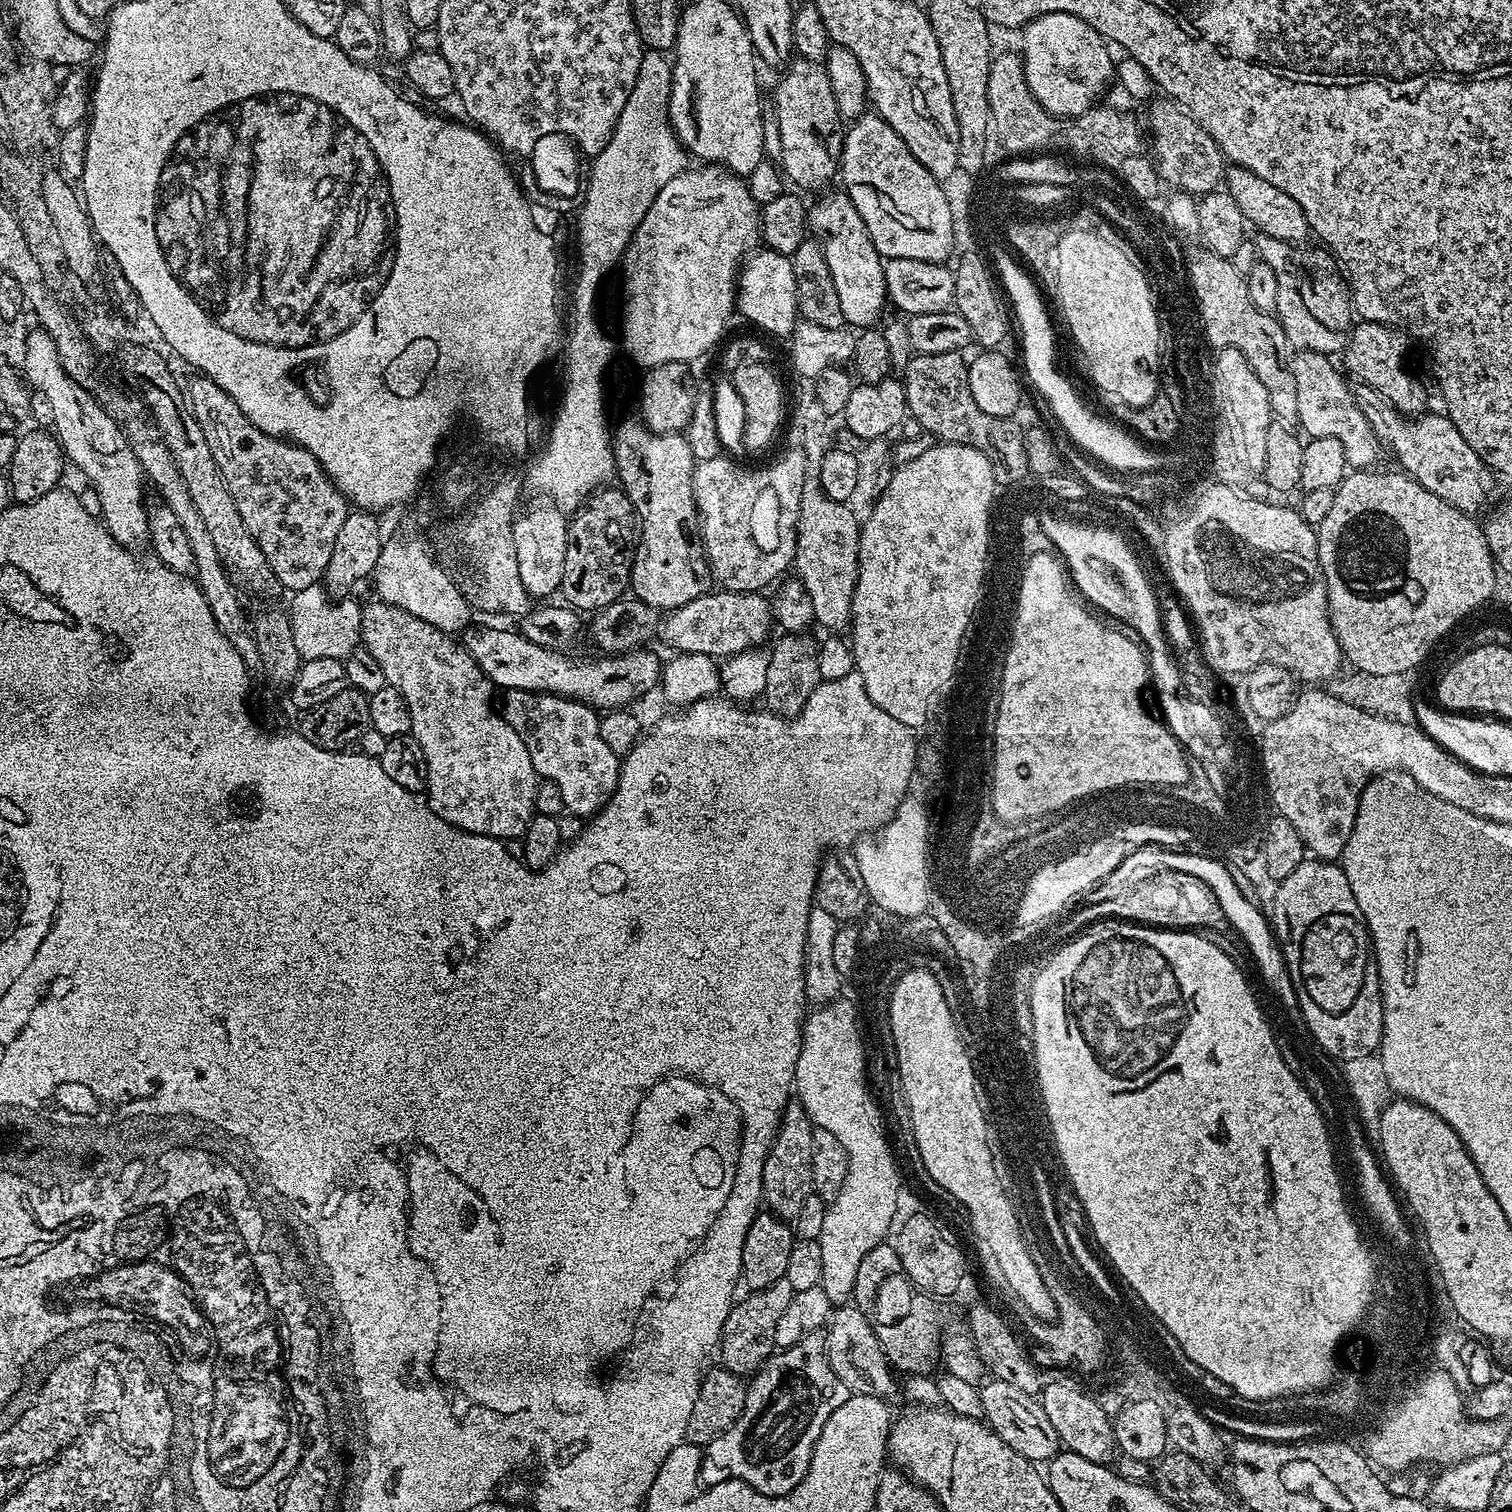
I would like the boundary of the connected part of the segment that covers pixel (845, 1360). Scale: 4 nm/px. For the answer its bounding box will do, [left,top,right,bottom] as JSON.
[826,1306,898,1400]

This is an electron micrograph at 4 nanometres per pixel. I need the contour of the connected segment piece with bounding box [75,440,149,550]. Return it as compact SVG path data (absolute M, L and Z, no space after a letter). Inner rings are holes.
M126 440L124 448L100 448L100 464L88 464L88 468L80 464L75 471L88 480L87 487L96 492L102 506L102 523L108 533L126 549L140 550L140 547L145 547L149 543L149 509L144 504L146 478L130 442Z

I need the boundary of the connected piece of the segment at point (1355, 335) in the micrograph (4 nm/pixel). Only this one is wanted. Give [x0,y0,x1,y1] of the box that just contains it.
[1342,320,1428,417]

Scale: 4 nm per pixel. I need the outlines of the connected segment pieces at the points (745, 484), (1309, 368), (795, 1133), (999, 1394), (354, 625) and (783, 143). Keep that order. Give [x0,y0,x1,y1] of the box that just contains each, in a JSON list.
[[694,451,810,593],[1290,350,1382,469],[762,1102,814,1222],[980,1378,1061,1462],[286,584,361,661],[776,58,846,189]]

